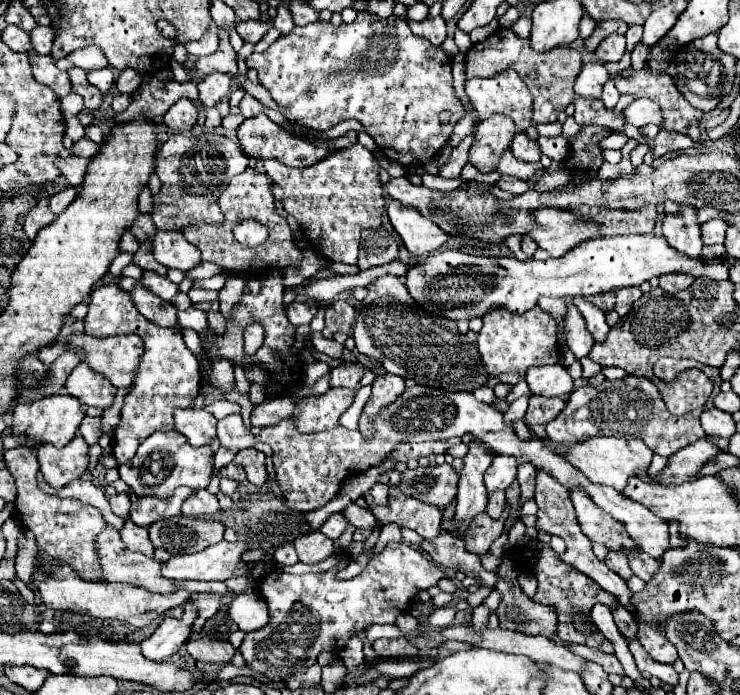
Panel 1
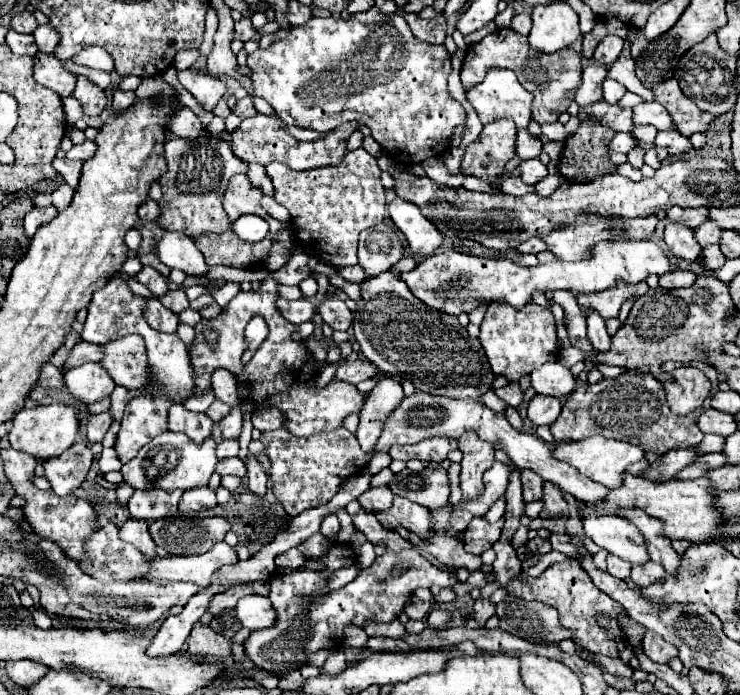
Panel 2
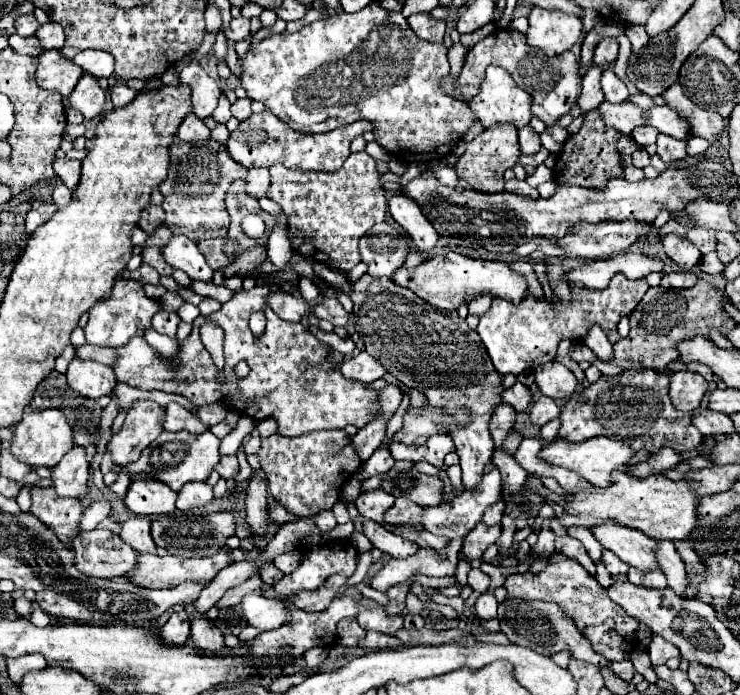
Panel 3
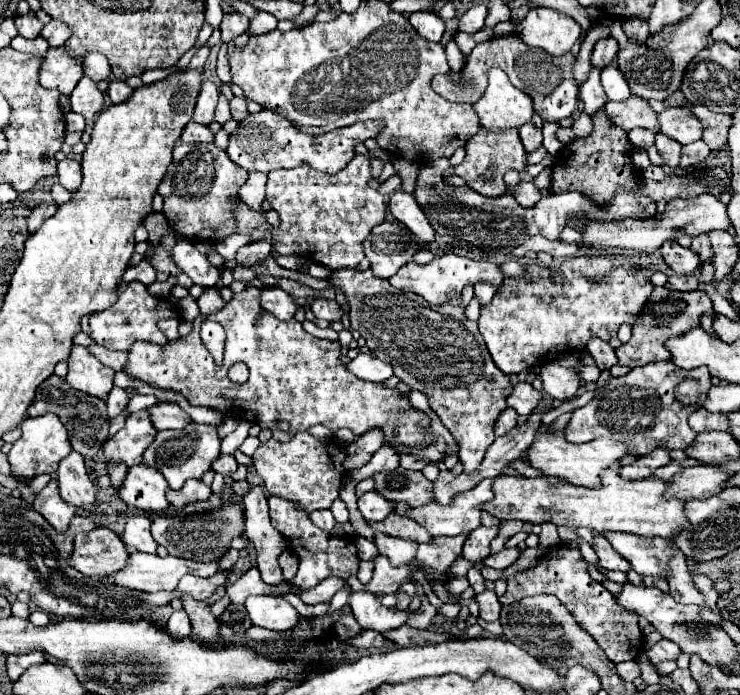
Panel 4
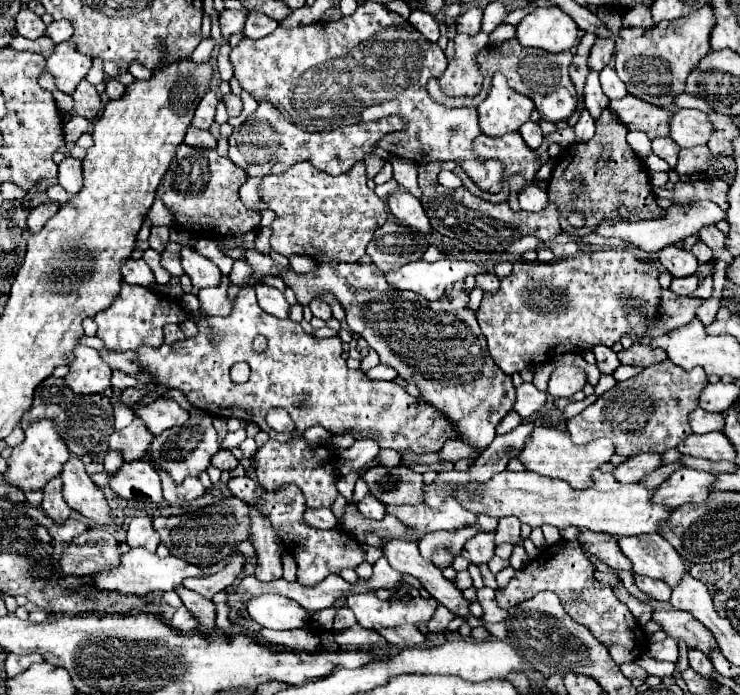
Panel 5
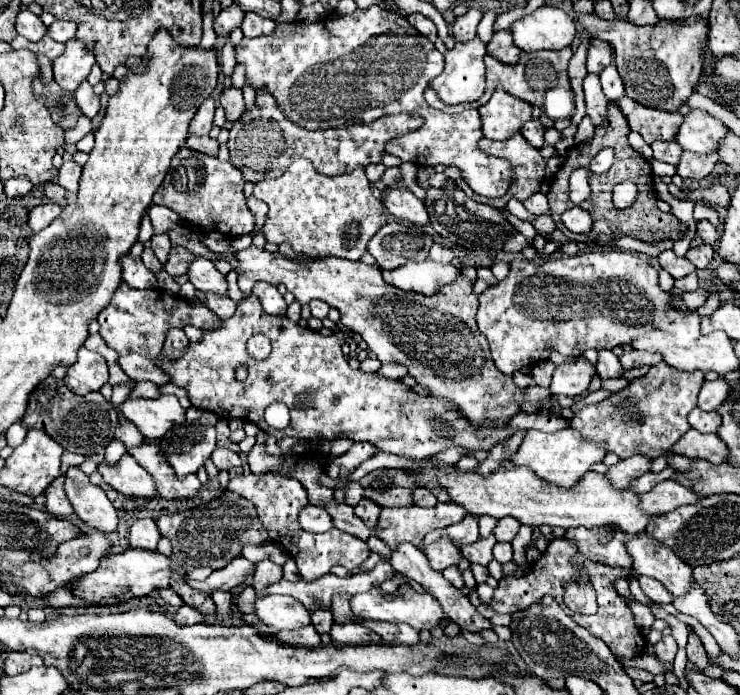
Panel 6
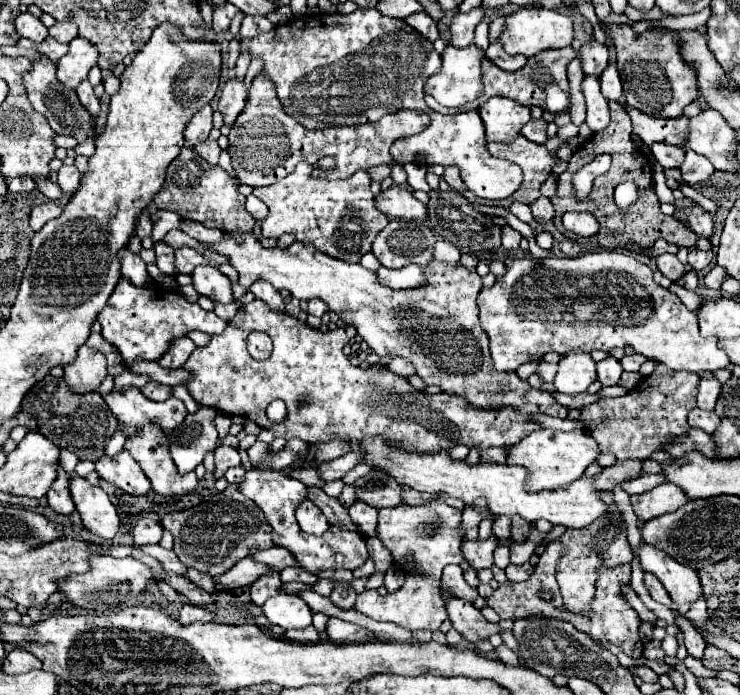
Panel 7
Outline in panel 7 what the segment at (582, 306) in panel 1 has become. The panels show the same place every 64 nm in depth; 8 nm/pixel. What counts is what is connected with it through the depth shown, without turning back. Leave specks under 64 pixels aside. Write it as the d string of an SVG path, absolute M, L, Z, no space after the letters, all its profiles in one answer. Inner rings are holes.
M614 356L600 360L596 366L598 366L598 380L602 382L602 386L616 386L620 382L622 366Z

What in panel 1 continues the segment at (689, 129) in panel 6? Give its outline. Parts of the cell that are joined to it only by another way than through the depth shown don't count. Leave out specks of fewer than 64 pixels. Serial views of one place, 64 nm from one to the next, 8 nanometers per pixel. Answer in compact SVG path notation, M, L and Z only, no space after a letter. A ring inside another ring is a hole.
M638 98L630 106L626 106L624 108L624 118L626 118L626 122L630 122L630 124L634 124L638 128L642 128L642 126L646 126L650 122L660 126L660 122L662 122L660 106L656 102L652 102L652 100L648 100L648 98Z

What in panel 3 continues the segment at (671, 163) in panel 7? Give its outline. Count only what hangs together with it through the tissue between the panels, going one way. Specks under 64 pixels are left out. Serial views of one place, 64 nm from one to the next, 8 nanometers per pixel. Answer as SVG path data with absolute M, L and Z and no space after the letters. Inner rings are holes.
M658 134L658 156L662 158L662 162L674 162L686 156L686 140L676 140L674 136L664 136Z

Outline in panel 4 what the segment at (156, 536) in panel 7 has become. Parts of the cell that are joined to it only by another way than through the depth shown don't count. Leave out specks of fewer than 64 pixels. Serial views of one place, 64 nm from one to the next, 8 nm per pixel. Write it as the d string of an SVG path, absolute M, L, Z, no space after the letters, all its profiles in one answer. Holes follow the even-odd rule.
M132 516L126 522L126 528L122 532L122 540L128 546L128 550L138 550L149 554L156 554L158 544L154 542L150 534L150 518L148 516Z

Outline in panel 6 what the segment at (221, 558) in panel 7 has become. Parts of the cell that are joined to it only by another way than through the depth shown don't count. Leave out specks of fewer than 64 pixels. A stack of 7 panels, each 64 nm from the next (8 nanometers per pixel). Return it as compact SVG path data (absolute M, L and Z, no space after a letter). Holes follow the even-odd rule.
M226 492L224 496L212 500L204 508L192 508L180 514L160 516L156 520L156 526L160 534L172 542L172 558L194 568L200 566L210 566L214 570L224 568L232 558L236 558L242 552L244 544L262 544L264 540L268 540L268 532L262 528L254 504L234 492ZM238 516L244 518L236 520Z

